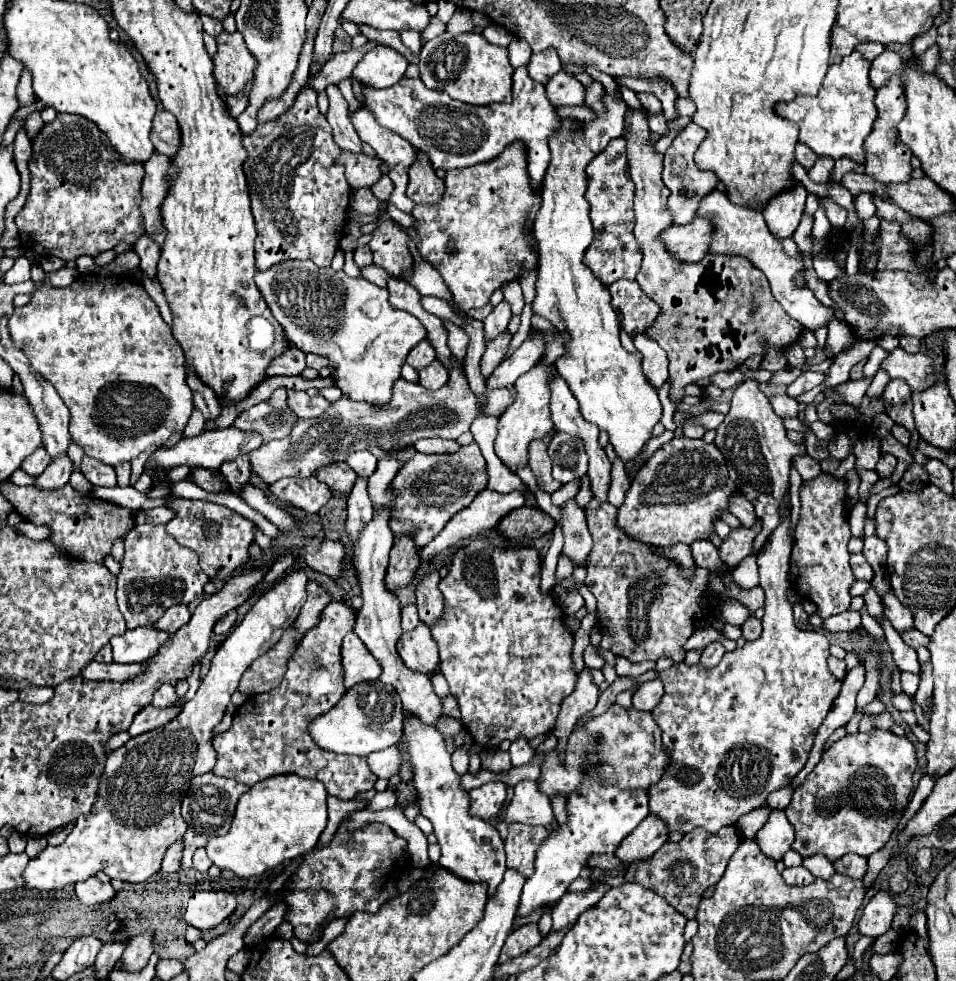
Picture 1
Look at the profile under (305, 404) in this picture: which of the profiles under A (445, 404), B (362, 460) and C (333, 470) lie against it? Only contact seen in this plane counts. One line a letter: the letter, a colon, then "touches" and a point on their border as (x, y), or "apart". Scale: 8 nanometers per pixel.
A: touches (319, 415)
B: apart
C: apart

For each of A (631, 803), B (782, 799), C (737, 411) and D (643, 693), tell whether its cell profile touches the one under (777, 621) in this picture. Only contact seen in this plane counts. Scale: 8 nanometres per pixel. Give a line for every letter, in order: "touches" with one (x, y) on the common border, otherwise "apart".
A: touches (647, 802)
B: touches (775, 790)
C: touches (774, 528)
D: touches (661, 695)

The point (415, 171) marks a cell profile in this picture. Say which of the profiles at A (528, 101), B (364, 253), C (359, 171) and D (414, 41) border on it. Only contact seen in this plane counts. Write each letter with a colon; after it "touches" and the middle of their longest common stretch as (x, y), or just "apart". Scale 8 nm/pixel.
A: touches (427, 158)
B: apart
C: apart
D: apart

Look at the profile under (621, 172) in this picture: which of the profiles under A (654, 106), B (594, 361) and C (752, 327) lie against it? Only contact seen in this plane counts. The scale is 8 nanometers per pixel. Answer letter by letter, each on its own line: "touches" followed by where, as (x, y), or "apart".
A: apart
B: touches (589, 215)
C: touches (633, 208)

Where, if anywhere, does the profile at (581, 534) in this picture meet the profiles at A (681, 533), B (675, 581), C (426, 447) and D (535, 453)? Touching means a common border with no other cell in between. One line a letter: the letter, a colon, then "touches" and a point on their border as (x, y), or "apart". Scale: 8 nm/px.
A: apart
B: touches (590, 535)
C: apart
D: touches (536, 480)

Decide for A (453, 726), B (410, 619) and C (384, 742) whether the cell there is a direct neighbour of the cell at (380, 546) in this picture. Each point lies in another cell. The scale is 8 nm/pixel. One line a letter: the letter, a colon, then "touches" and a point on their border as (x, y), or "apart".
A: touches (438, 718)
B: touches (401, 620)
C: touches (396, 691)

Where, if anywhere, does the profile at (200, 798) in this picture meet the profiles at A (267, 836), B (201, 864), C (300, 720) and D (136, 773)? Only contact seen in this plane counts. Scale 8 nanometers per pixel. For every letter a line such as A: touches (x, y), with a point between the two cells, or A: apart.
A: touches (230, 822)
B: touches (193, 853)
C: touches (230, 777)
D: touches (184, 796)

